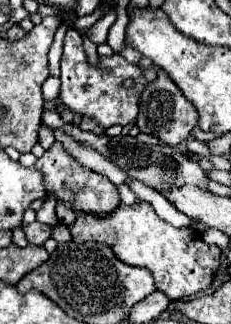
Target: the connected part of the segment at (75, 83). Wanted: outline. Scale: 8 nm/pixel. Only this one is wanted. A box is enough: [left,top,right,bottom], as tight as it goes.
[59,28,147,128]

